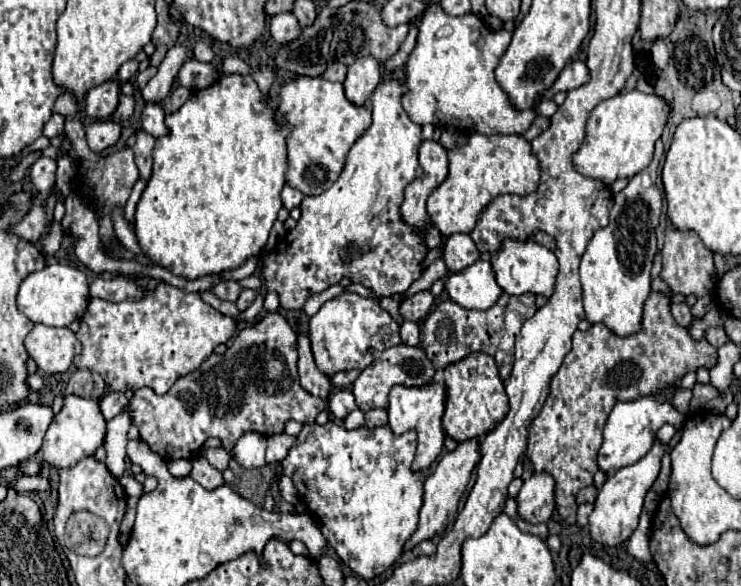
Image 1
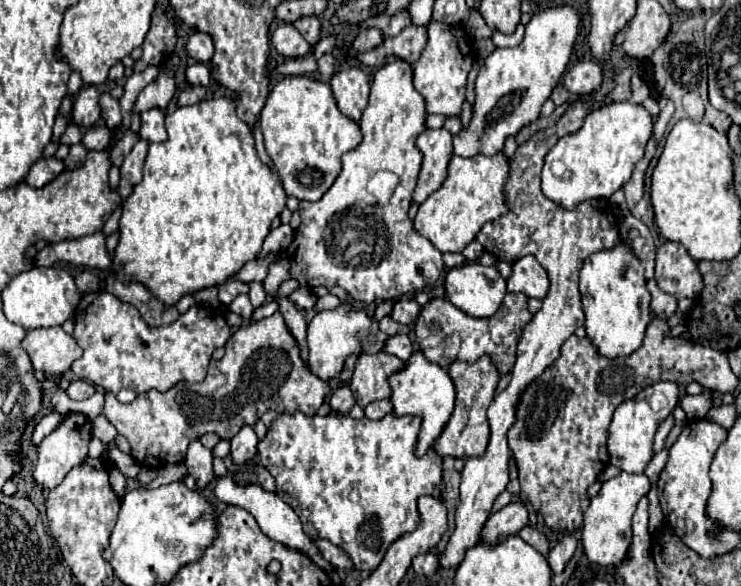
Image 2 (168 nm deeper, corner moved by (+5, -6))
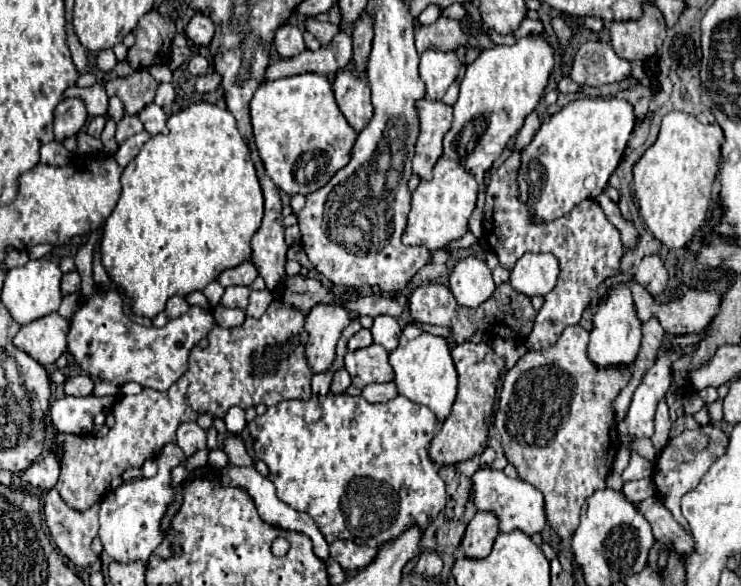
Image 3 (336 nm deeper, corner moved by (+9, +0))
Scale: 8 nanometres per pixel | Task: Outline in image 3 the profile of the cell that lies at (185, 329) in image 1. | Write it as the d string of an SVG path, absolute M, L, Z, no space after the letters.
M109 288L97 290L73 314L67 346L77 364L95 380L113 382L117 386L137 382L145 388L167 390L187 372L191 348L197 346L197 342L205 338L213 326L213 314L201 310L199 306L191 306L187 314L169 320L163 328L141 326L125 316L119 292Z

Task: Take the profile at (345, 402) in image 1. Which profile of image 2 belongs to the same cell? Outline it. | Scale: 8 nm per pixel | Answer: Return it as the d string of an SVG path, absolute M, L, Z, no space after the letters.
M341 386L337 388L331 398L329 398L329 406L333 412L339 412L339 414L349 414L349 410L355 406L355 398L349 390L349 386Z

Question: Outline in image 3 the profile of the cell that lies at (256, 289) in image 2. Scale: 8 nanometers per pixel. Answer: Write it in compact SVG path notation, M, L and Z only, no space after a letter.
M263 290L263 292L251 292L249 296L249 306L245 308L245 314L251 316L251 318L261 318L267 310L267 306L271 304L273 296L269 290Z

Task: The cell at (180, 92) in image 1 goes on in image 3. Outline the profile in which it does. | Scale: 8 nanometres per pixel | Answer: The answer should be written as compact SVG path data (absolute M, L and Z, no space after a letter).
M211 72L211 74L207 74L207 76L201 76L201 78L197 78L195 90L197 90L199 94L207 94L207 92L213 92L213 90L217 90L217 88L219 88L219 84L221 84L221 74L217 74L217 72Z

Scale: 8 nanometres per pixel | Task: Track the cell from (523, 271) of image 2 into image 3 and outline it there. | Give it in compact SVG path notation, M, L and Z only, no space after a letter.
M523 254L511 270L511 286L525 296L545 296L557 284L559 260L553 254Z

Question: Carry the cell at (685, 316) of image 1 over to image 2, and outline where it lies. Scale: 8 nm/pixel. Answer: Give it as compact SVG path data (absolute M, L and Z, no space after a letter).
M655 280L647 282L647 288L651 292L651 310L659 316L659 318L671 318L677 312L677 298L671 294L665 294L657 288Z

